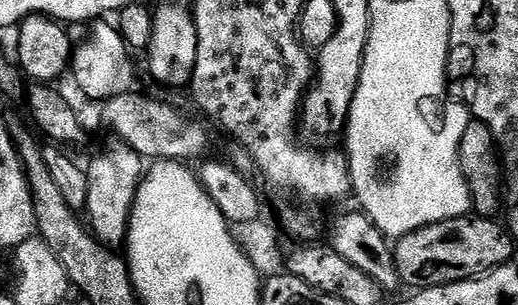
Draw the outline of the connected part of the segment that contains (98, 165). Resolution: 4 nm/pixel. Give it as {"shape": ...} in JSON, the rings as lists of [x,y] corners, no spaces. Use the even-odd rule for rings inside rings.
{"shape":[[[115,139],[109,140],[109,145],[93,159],[89,165],[86,165],[88,174],[87,196],[83,212],[86,216],[86,224],[93,237],[105,247],[120,247],[127,242],[128,239],[128,224],[130,223],[130,215],[132,208],[136,202],[136,193],[140,189],[140,183],[146,173],[145,158],[139,157],[124,141]]]}

